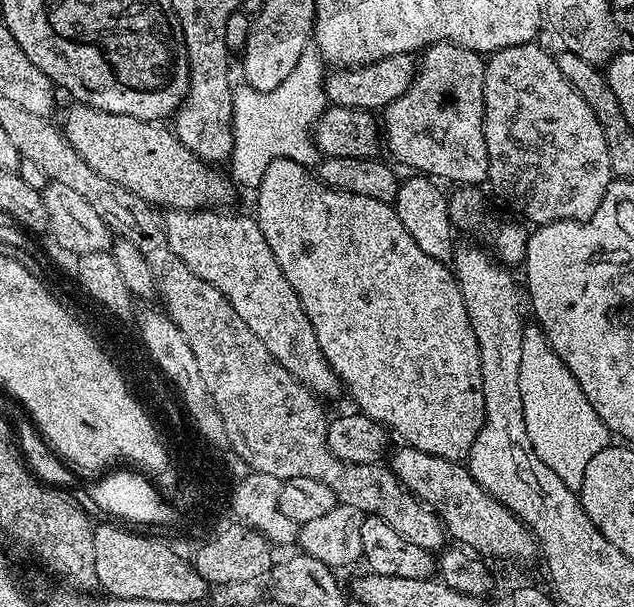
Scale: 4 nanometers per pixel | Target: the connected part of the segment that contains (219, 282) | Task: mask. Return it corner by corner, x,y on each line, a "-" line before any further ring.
169,210
164,213
165,237
171,250
181,259
189,269
199,278
211,282
215,290
219,290
231,302
235,314
251,326
251,334
267,346
267,350
293,375
301,385
308,388
314,396
333,400
342,395
343,385
335,370
327,362
319,342
315,338
315,330
303,310
303,302
299,302
299,294
287,282
283,270
279,270
279,262
275,262
275,254
271,254
271,246
267,246
267,238
259,230
256,219
249,216
232,216
229,210
202,210
199,212
178,212

